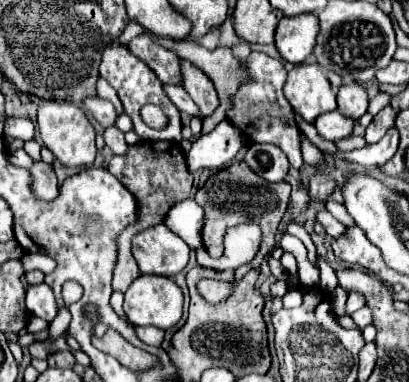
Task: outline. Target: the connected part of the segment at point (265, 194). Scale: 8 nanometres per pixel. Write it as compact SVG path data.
M244 161L232 163L224 169L220 169L218 173L210 175L208 181L196 191L194 201L204 207L206 219L204 219L204 227L202 227L202 239L204 239L204 247L212 257L220 257L224 251L224 233L228 227L232 225L240 225L240 223L256 223L262 229L262 243L260 243L260 251L256 253L256 257L238 267L235 270L235 280L242 279L250 269L260 267L260 263L264 261L264 257L274 249L276 245L276 231L278 225L286 213L288 201L290 201L290 183L286 181L278 181L278 183L270 183L262 177L258 177Z

